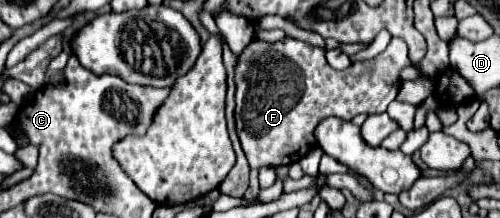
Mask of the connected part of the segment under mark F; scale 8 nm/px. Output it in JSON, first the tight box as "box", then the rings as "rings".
{"box":[236,37,414,167],"rings":[[[254,37],[236,63],[236,131],[250,167],[278,167],[300,161],[308,149],[316,147],[314,131],[326,117],[350,121],[358,113],[386,111],[398,95],[400,71],[410,65],[414,63],[408,57],[408,45],[398,37],[392,37],[380,55],[352,61],[344,71],[328,65],[322,47],[294,37],[276,43]]]}

